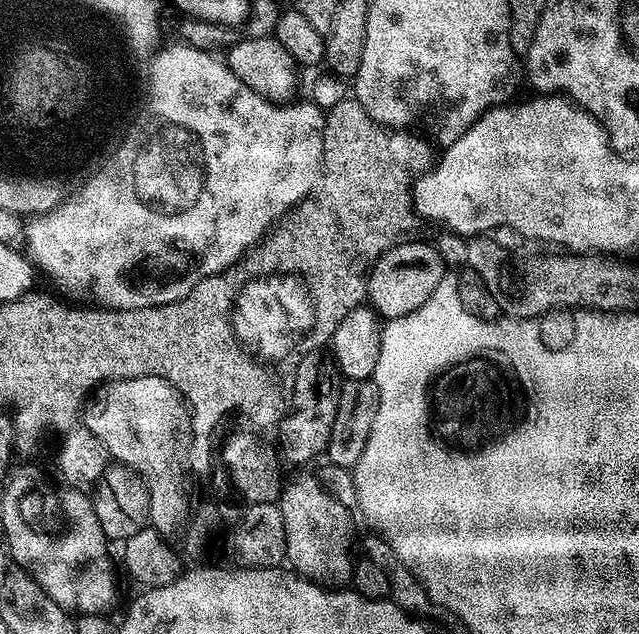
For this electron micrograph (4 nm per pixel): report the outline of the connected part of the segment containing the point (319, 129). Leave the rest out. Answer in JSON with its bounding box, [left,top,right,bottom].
[26,42,325,310]

